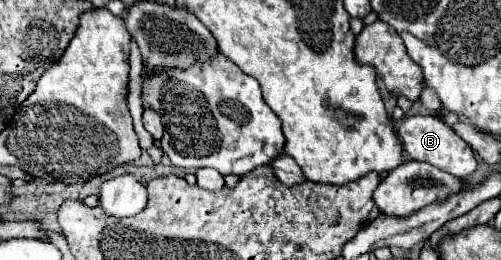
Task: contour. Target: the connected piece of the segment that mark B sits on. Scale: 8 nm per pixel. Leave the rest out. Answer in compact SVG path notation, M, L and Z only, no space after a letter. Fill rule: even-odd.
M408 116L408 118L404 118L398 134L404 142L404 150L408 152L408 156L412 160L428 162L428 164L432 164L448 174L454 174L458 178L466 178L468 174L472 174L476 170L474 150L450 126L446 126L436 116Z

